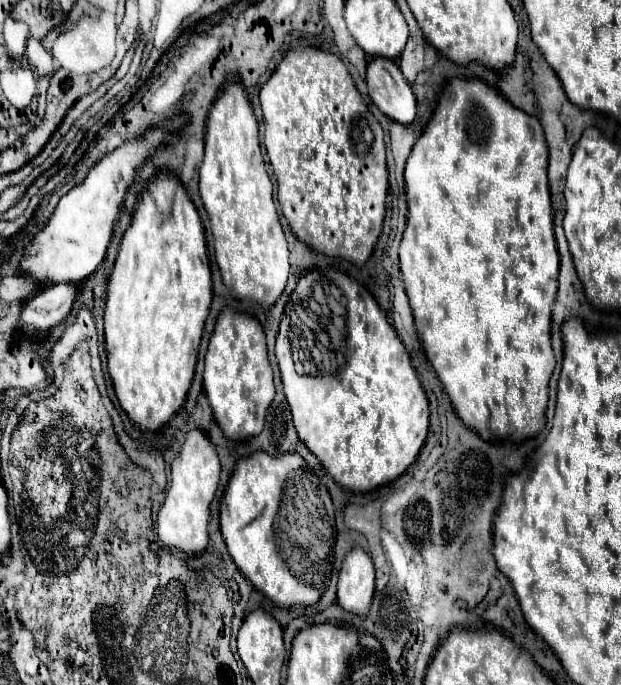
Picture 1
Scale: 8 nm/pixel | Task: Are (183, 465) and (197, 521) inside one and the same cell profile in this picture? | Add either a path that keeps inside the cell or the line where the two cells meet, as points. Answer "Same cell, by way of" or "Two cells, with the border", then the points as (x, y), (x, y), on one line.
Same cell, by way of (190, 492)

